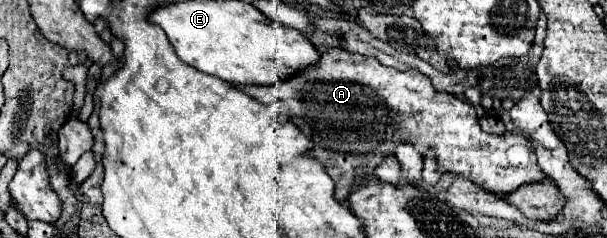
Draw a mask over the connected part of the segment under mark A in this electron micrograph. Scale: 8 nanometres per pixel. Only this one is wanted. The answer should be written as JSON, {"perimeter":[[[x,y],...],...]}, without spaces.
{"perimeter":[[[331,47],[321,53],[319,61],[311,67],[305,67],[297,71],[295,75],[283,79],[275,85],[241,85],[239,91],[247,93],[259,103],[275,103],[283,101],[287,109],[291,109],[293,123],[305,133],[309,139],[313,139],[315,147],[311,149],[311,157],[323,163],[325,171],[335,181],[335,199],[345,201],[355,187],[355,171],[365,169],[367,175],[371,175],[377,165],[389,155],[395,155],[397,145],[409,143],[413,145],[423,157],[427,151],[435,153],[437,161],[437,173],[445,175],[451,173],[453,177],[465,177],[467,181],[473,181],[475,185],[481,185],[481,189],[489,189],[489,193],[507,195],[513,193],[523,183],[543,181],[547,179],[545,173],[539,169],[535,153],[531,143],[521,135],[505,133],[503,137],[487,135],[481,131],[477,121],[477,109],[471,103],[465,103],[457,99],[455,95],[437,91],[429,77],[425,77],[417,69],[409,71],[397,71],[393,67],[381,65],[375,57],[355,55],[341,47]]]}

